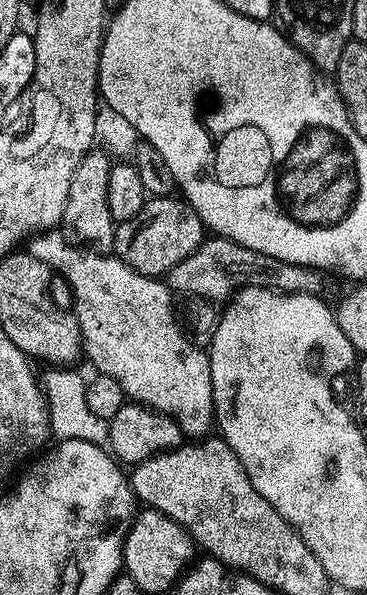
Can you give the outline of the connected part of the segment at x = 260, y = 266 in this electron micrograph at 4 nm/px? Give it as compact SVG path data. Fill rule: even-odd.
M209 237L199 245L199 249L195 249L195 253L191 253L191 257L169 271L167 283L178 296L212 299L221 305L248 287L268 287L271 291L280 291L282 295L316 295L324 292L325 279L326 276L314 267L291 265L287 261L255 253L255 249L247 249L230 239Z

